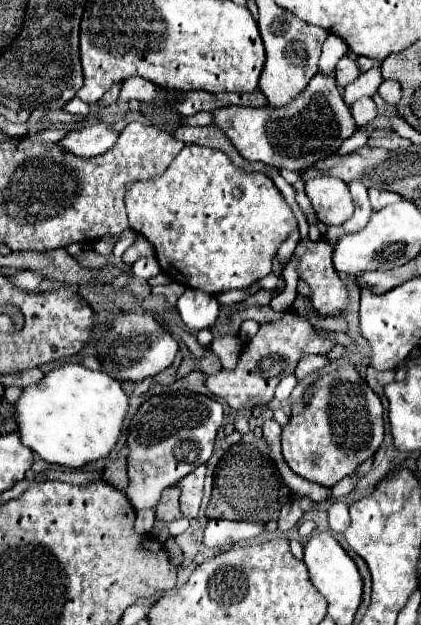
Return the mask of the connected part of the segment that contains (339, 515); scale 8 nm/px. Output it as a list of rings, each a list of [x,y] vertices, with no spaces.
[[[336,499],[332,503],[332,507],[328,509],[328,523],[330,523],[330,529],[336,533],[342,533],[344,529],[348,529],[350,513],[348,513],[348,503],[344,499]]]

